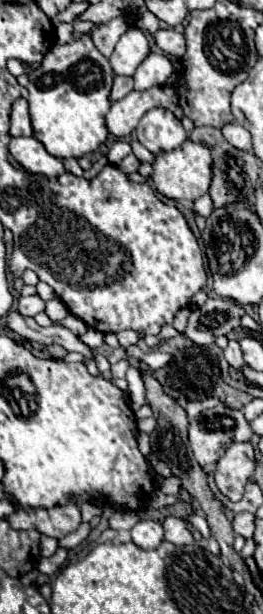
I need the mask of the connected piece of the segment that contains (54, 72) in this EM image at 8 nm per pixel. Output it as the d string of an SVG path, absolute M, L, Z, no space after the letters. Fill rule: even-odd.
M79 35L65 45L53 45L41 65L29 71L27 101L35 139L59 159L77 159L97 151L97 147L107 141L105 115L111 107L111 83L113 69L109 59L95 51L89 35Z

